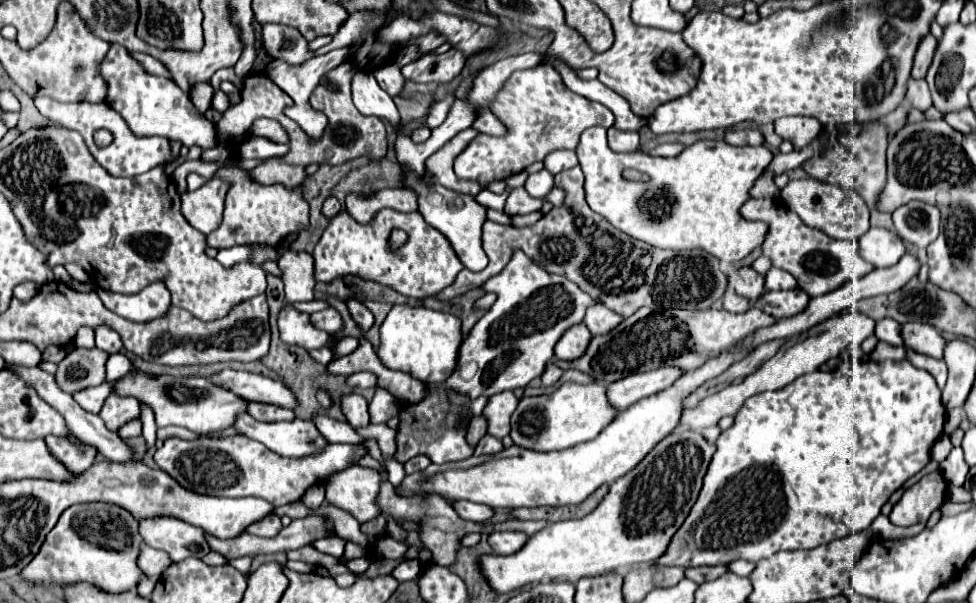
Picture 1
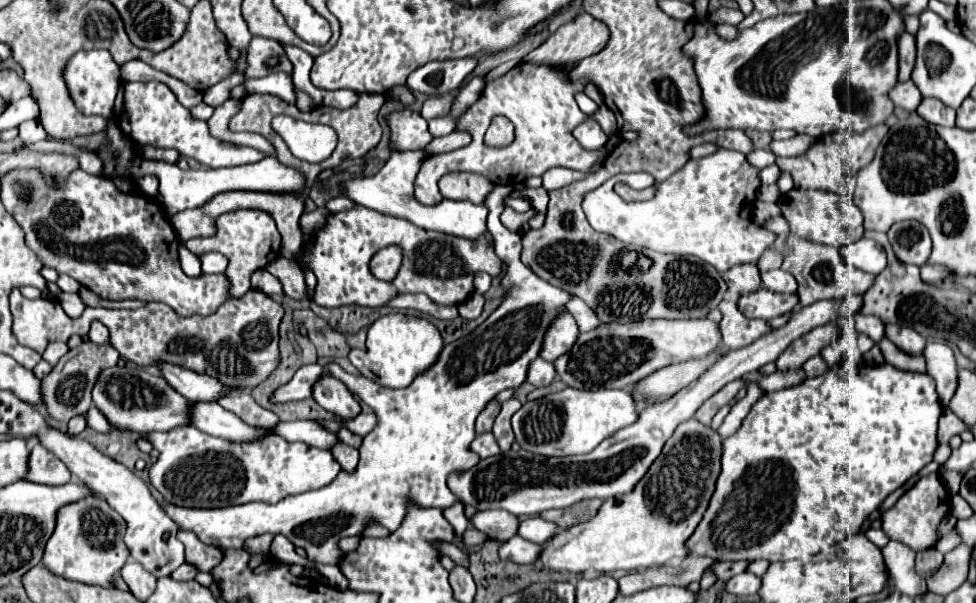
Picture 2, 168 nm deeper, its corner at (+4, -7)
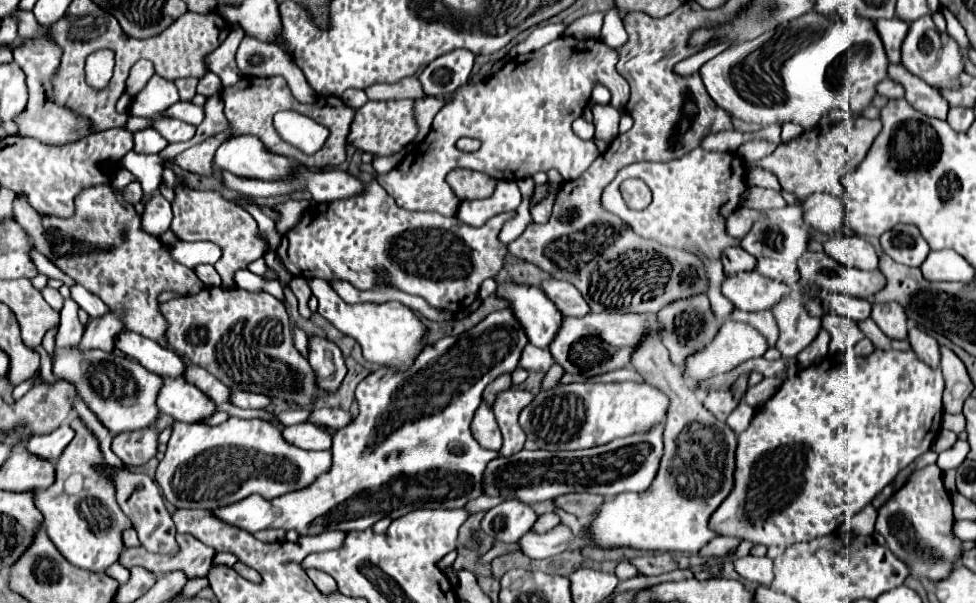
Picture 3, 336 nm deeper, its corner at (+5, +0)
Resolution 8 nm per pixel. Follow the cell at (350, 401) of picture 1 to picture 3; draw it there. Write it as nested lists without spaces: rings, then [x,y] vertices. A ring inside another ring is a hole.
[[[309,336],[309,362],[325,392],[335,392],[347,374],[343,352],[327,338]]]

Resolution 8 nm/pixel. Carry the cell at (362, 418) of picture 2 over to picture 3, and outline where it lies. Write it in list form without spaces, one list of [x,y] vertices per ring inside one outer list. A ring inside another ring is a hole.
[[[313,408],[309,420],[315,426],[327,426],[333,430],[339,430],[343,426],[347,426],[347,422],[351,422],[351,414],[339,408]]]

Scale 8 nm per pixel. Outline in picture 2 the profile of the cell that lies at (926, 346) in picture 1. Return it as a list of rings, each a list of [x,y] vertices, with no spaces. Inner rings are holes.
[[[886,325],[886,337],[904,353],[910,355],[922,355],[924,347],[926,347],[926,339],[916,333],[910,327],[898,327],[898,325]]]

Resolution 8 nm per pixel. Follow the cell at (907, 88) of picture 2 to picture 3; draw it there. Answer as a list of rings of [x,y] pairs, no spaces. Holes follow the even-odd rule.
[[[885,78],[877,84],[877,94],[885,96],[885,98],[903,98],[903,86],[899,86],[897,82],[891,82],[889,78]]]

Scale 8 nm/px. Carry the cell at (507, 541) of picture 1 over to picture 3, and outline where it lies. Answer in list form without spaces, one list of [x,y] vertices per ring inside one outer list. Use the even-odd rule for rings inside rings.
[[[559,524],[545,534],[527,532],[519,540],[519,544],[523,548],[523,554],[527,554],[529,558],[549,558],[569,550],[575,544],[575,536],[565,524]]]

